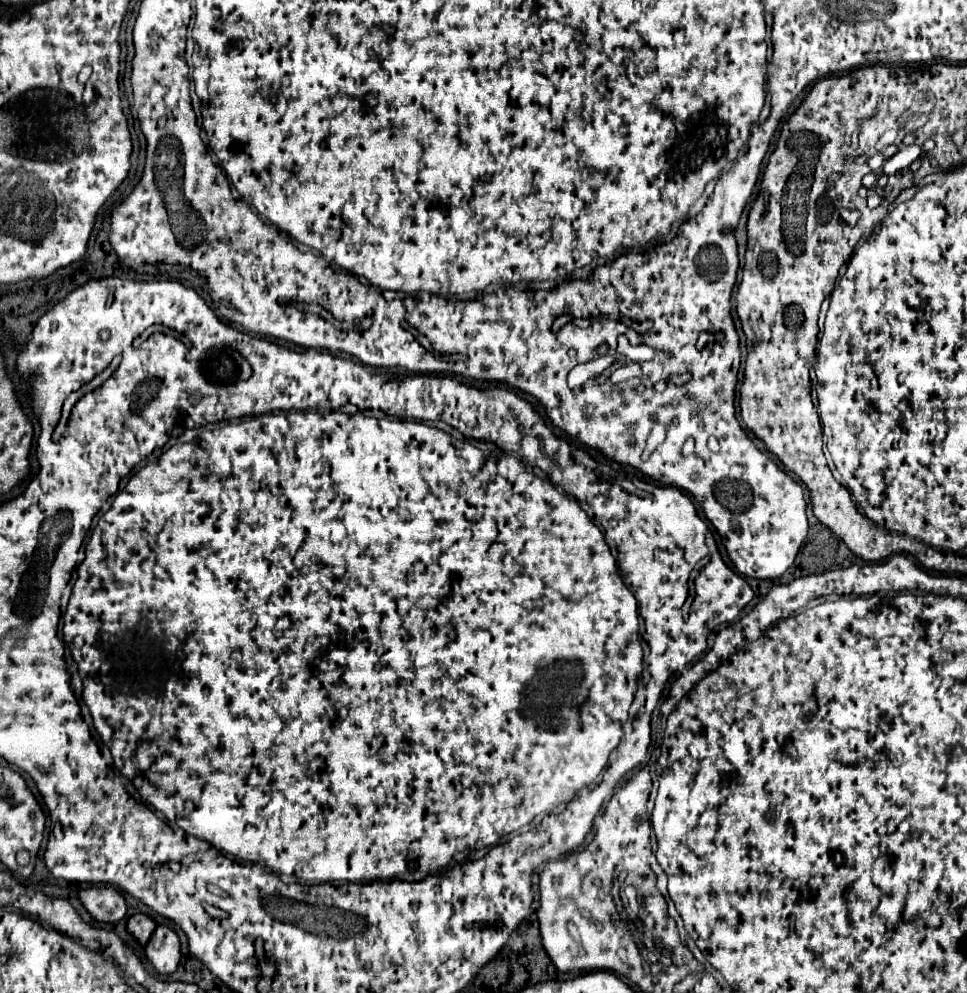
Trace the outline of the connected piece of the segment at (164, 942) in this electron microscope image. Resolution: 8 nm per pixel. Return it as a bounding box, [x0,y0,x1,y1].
[144,925,180,975]

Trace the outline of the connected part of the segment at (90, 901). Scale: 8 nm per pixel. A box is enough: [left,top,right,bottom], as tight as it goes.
[78,887,126,923]

